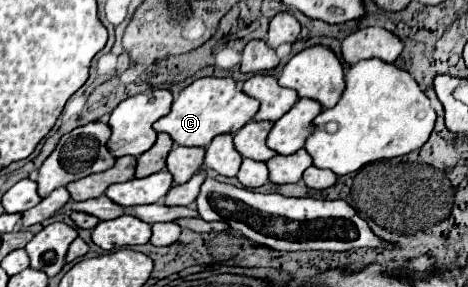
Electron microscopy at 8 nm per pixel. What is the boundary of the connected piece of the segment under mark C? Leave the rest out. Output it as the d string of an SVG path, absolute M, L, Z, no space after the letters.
M201 77L181 91L181 95L173 101L171 111L155 123L155 131L169 133L179 145L207 147L207 143L211 143L211 139L219 133L237 133L255 117L257 109L259 103L255 103L249 95L243 95L233 77Z

